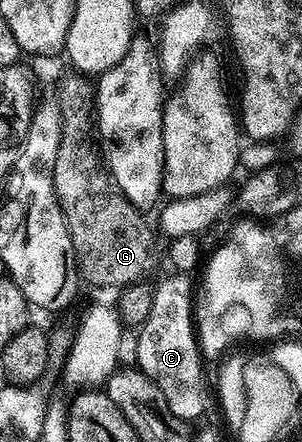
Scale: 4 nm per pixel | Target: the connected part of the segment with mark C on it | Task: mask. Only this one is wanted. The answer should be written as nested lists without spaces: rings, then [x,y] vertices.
[[[170,272],[168,276],[169,277],[163,278],[158,285],[155,285],[155,288],[153,289],[153,302],[151,303],[151,315],[147,315],[147,319],[140,325],[139,332],[136,334],[137,360],[135,365],[136,368],[140,369],[142,373],[148,375],[149,378],[157,384],[159,391],[163,391],[163,399],[167,399],[167,407],[171,407],[171,411],[175,411],[175,415],[179,419],[193,423],[196,422],[196,417],[201,417],[205,413],[205,373],[201,370],[201,350],[203,349],[199,344],[198,334],[195,332],[195,321],[193,325],[193,313],[195,317],[195,305],[193,309],[193,285],[189,282],[189,280],[191,280],[190,274]]]

